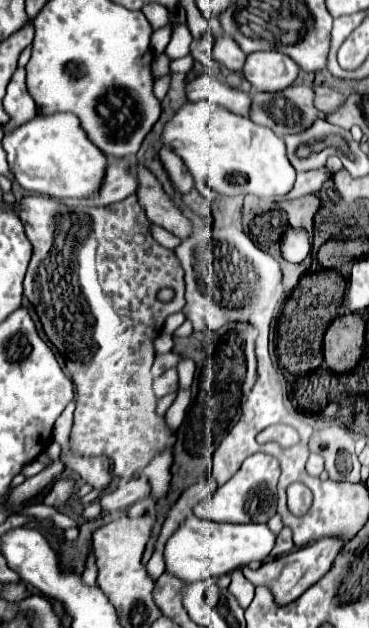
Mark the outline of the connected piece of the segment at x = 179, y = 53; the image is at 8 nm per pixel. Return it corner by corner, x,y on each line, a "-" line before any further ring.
174,24
173,34
169,41
165,53
167,55
175,55
175,57
183,57
190,54
190,45
193,37
186,24

